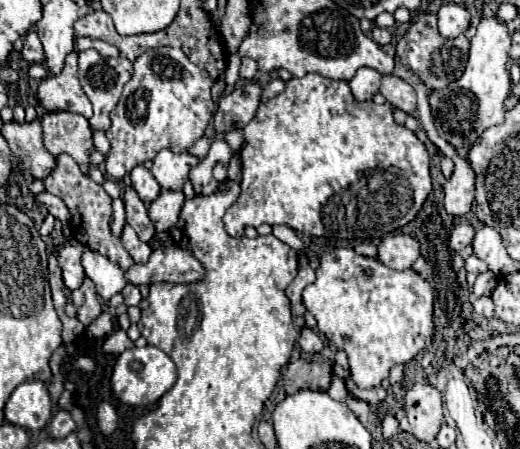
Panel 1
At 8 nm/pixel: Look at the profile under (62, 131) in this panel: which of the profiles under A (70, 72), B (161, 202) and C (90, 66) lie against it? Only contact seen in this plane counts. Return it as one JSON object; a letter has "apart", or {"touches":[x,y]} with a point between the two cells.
{"A":{"touches":[67,111]},"B":"apart","C":{"touches":[89,126]}}

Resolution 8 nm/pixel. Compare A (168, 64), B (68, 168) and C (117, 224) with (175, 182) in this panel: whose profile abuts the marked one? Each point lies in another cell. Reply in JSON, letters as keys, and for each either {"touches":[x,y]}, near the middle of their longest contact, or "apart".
{"A":{"touches":[170,150]},"B":"apart","C":"apart"}

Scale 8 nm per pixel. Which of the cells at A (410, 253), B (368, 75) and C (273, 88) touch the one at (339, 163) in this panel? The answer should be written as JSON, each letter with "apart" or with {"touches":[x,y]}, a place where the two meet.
{"A":{"touches":[388,234]},"B":{"touches":[353,96]},"C":{"touches":[276,95]}}

